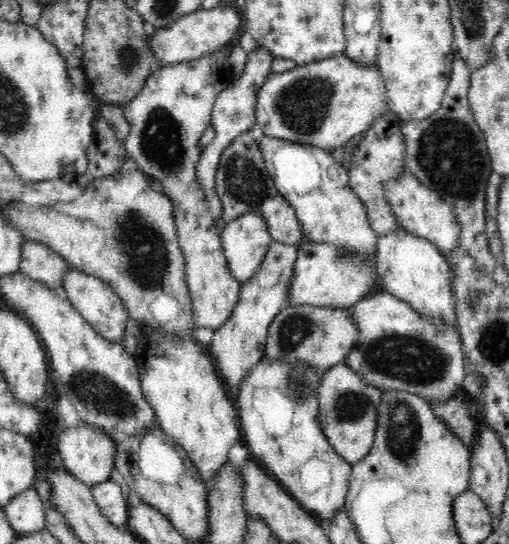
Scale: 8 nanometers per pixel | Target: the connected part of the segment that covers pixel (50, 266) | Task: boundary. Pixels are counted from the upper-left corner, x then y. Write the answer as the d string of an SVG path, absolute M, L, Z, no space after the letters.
M26 241L22 250L20 270L26 276L32 277L32 280L57 290L64 288L63 278L70 268L50 247Z

